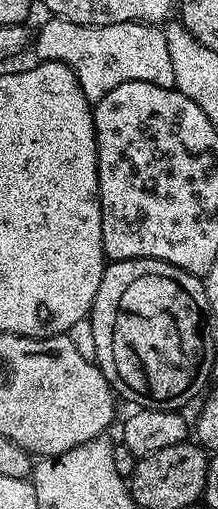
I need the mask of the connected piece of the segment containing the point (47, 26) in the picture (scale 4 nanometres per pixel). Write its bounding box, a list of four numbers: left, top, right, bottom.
[32,16,140,104]

